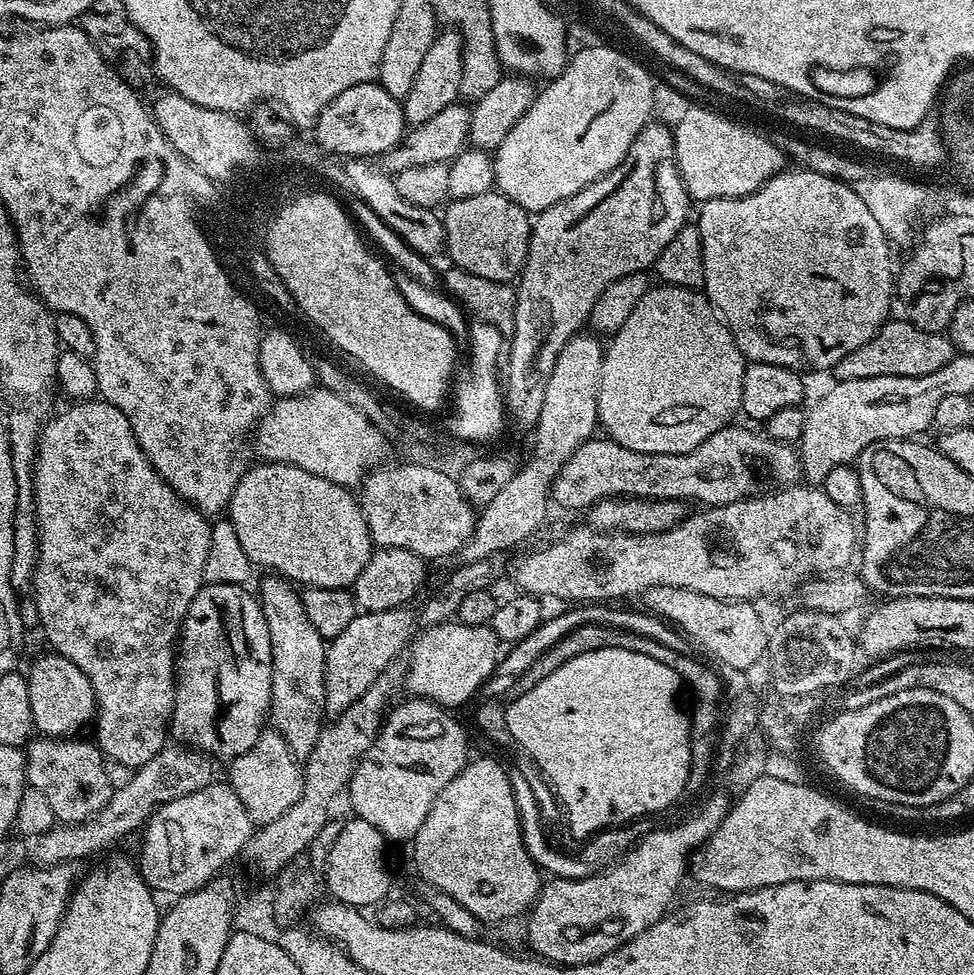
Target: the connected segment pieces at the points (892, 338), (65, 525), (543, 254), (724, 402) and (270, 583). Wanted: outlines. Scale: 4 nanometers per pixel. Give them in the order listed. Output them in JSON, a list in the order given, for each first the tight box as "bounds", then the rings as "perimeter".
[{"bounds":[834,318,954,380],"perimeter":[[[892,318],[877,330],[870,342],[858,346],[858,350],[850,350],[846,358],[839,360],[834,369],[834,376],[836,380],[857,380],[879,376],[934,374],[934,370],[942,370],[942,366],[946,366],[946,362],[950,362],[953,355],[954,349],[947,335],[916,328],[909,320],[903,318]]]},{"bounds":[31,398,212,770],"perimeter":[[[99,398],[72,402],[65,412],[45,423],[40,429],[40,441],[36,444],[34,467],[32,469],[32,502],[38,526],[38,546],[36,547],[36,568],[32,571],[31,595],[36,595],[36,616],[44,627],[44,636],[52,643],[51,651],[58,656],[70,658],[86,678],[90,678],[90,686],[96,699],[96,715],[94,743],[105,757],[120,762],[131,770],[141,768],[158,750],[170,740],[170,719],[174,694],[176,693],[176,658],[174,649],[178,644],[180,626],[184,623],[190,610],[190,602],[204,587],[204,571],[206,570],[206,554],[210,554],[210,534],[212,524],[209,517],[193,508],[160,477],[158,470],[148,461],[148,456],[138,446],[138,438],[134,438],[134,430],[130,430],[130,422],[122,410],[107,404]]]},{"bounds":[503,122,690,429],"perimeter":[[[649,122],[642,129],[638,134],[638,138],[634,138],[634,146],[630,146],[630,150],[626,150],[626,158],[622,158],[622,162],[618,162],[618,166],[614,166],[614,170],[610,170],[602,178],[590,182],[590,186],[578,190],[578,194],[574,194],[570,198],[550,206],[545,212],[539,213],[532,220],[532,233],[528,243],[526,262],[524,263],[524,269],[520,271],[518,283],[515,285],[514,334],[506,348],[508,384],[506,380],[506,387],[503,389],[507,415],[510,417],[511,423],[516,423],[520,428],[535,429],[538,422],[538,414],[542,410],[542,398],[546,398],[546,386],[550,383],[550,374],[554,370],[554,362],[558,360],[558,354],[565,342],[572,336],[577,335],[583,329],[580,328],[583,324],[587,325],[589,323],[594,306],[598,302],[598,298],[606,290],[606,286],[610,286],[610,282],[618,282],[618,278],[622,278],[626,274],[634,274],[635,272],[647,273],[655,265],[658,254],[662,254],[662,250],[666,250],[666,242],[670,242],[670,238],[674,238],[674,234],[678,234],[678,230],[682,230],[685,224],[689,223],[688,204],[690,205],[690,197],[676,165],[676,151],[672,141],[673,129],[669,125],[667,128],[664,124],[656,123]]]},{"bounds":[596,284,746,454],"perimeter":[[[669,284],[663,286],[649,287],[648,293],[634,306],[634,311],[630,313],[630,318],[622,322],[622,326],[611,337],[612,340],[604,348],[604,361],[602,362],[602,374],[600,375],[600,385],[598,386],[598,414],[596,419],[601,429],[605,428],[607,439],[618,442],[626,446],[626,450],[638,450],[646,454],[686,454],[706,438],[710,438],[718,430],[729,427],[732,420],[740,412],[740,403],[742,402],[742,378],[746,361],[741,354],[740,348],[736,345],[736,340],[732,336],[728,325],[720,319],[712,303],[708,300],[703,291],[694,288],[675,288]]]},{"bounds":[258,574,326,762],"perimeter":[[[268,574],[260,584],[258,599],[270,630],[272,651],[272,706],[270,724],[284,739],[297,761],[303,762],[314,750],[324,727],[324,653],[326,641],[306,618],[303,595],[283,576]]]}]

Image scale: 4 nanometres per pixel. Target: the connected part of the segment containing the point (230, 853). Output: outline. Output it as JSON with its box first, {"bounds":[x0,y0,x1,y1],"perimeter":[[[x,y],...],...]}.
{"bounds":[138,784,254,898],"perimeter":[[[208,784],[202,790],[194,790],[194,794],[186,794],[182,798],[174,798],[174,802],[166,802],[149,818],[142,829],[144,841],[140,844],[140,860],[138,859],[140,877],[157,893],[169,892],[169,897],[172,898],[184,896],[217,879],[223,873],[220,871],[223,870],[224,863],[232,859],[235,861],[239,857],[253,831],[254,822],[242,802],[238,802],[238,794],[234,794],[231,784]]]}

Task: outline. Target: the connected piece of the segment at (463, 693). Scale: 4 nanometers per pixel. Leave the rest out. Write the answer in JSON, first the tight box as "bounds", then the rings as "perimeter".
{"bounds":[406,622,496,710],"perimeter":[[[449,622],[423,629],[406,652],[406,685],[412,691],[409,693],[431,700],[445,710],[456,710],[491,678],[496,668],[496,647],[496,635],[487,624],[466,626]]]}

